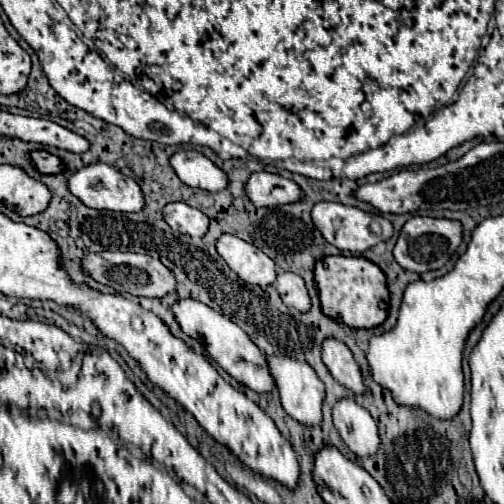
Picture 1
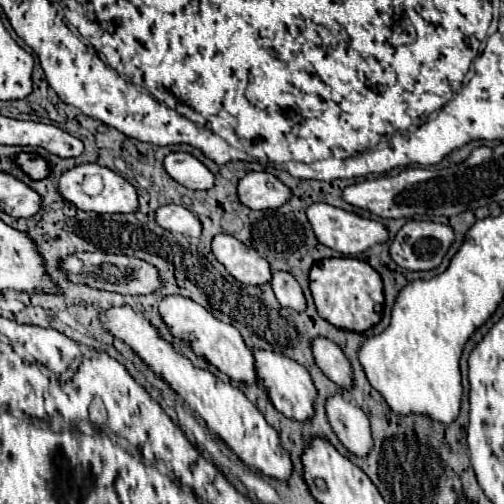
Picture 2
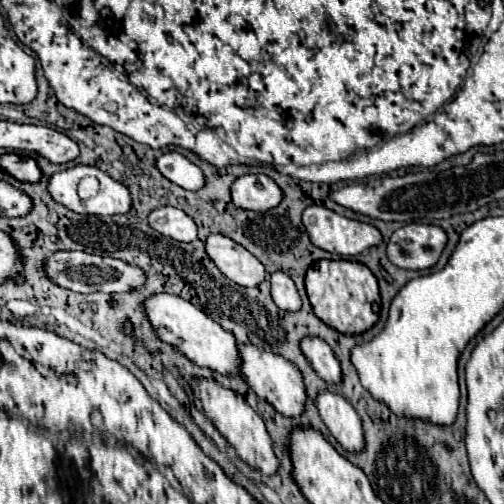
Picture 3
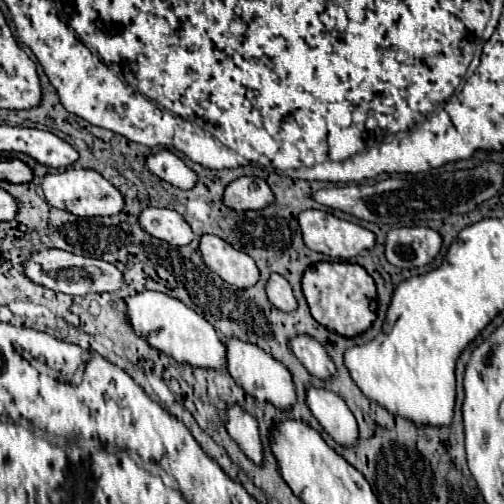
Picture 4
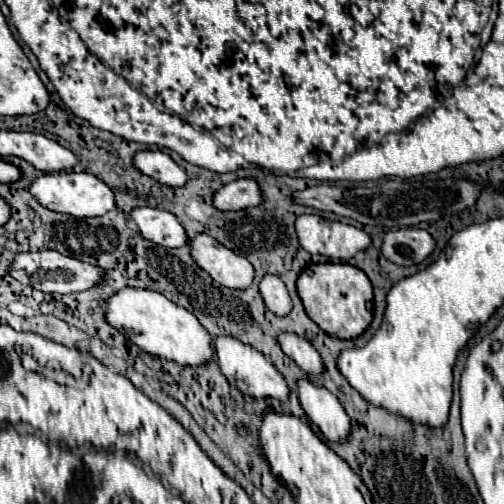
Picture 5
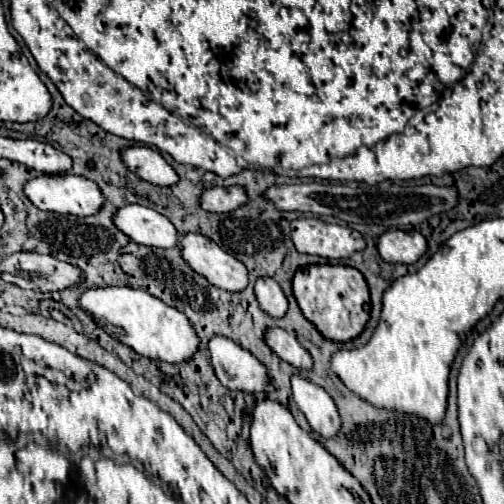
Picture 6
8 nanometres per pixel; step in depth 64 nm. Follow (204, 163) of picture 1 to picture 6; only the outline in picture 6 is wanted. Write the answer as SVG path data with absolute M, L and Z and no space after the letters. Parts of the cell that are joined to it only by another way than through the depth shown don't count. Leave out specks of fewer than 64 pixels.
M134 144L134 146L126 146L124 152L120 152L120 158L124 160L126 168L130 172L136 172L136 176L140 176L142 180L160 186L172 186L178 182L178 174L162 158L158 150Z

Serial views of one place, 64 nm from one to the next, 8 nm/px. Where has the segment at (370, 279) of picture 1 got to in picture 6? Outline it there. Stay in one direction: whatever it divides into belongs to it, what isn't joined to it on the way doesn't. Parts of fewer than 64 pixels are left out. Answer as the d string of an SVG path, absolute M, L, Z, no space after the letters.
M342 264L298 268L292 278L292 292L304 318L310 320L318 332L332 342L354 340L368 322L368 286L356 268Z

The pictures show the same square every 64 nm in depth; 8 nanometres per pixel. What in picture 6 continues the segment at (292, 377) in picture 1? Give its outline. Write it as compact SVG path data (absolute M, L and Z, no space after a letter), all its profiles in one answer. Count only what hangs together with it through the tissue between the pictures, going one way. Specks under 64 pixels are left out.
M212 336L208 342L208 350L210 350L210 364L214 368L214 374L222 382L222 386L226 386L230 390L244 390L244 392L272 390L272 384L266 376L266 368L248 350L242 350L238 344L234 344L232 340L228 340L224 336Z

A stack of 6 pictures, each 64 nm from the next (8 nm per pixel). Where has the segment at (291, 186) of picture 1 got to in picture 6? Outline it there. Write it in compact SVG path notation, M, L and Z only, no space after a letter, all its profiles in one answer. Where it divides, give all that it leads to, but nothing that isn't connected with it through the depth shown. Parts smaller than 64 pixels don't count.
M230 186L230 188L208 188L200 196L200 206L206 212L222 214L222 212L232 212L240 204L246 202L246 192L240 186Z

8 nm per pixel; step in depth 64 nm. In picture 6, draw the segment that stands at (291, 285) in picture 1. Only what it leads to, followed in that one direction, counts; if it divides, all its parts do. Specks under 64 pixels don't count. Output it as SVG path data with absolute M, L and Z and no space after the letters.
M258 278L254 284L254 294L260 304L260 308L272 316L272 318L282 318L288 310L288 300L282 294L282 288L272 280L272 278Z

